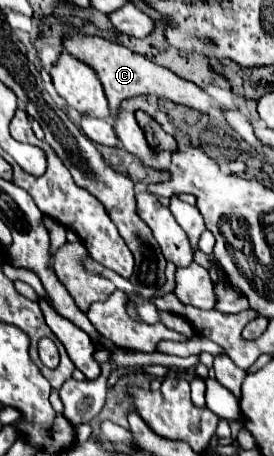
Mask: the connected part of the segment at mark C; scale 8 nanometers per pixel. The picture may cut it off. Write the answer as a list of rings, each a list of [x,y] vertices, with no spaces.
[[[78,35],[78,37],[66,37],[64,47],[66,47],[66,51],[72,57],[88,63],[88,67],[92,67],[96,71],[96,75],[100,75],[100,83],[104,87],[104,95],[106,95],[108,105],[110,105],[112,111],[118,111],[120,103],[124,99],[136,97],[136,95],[146,95],[146,93],[158,95],[158,97],[162,97],[166,101],[172,101],[172,103],[178,103],[178,105],[192,107],[192,109],[196,109],[200,113],[206,113],[206,115],[216,113],[216,109],[220,113],[224,111],[224,107],[218,101],[214,101],[210,95],[206,95],[194,83],[180,79],[172,71],[168,71],[168,69],[164,69],[164,67],[148,61],[146,57],[142,57],[138,53],[132,53],[130,49],[126,49],[126,47],[118,45],[118,43],[112,43],[112,41],[102,39],[102,37]]]

